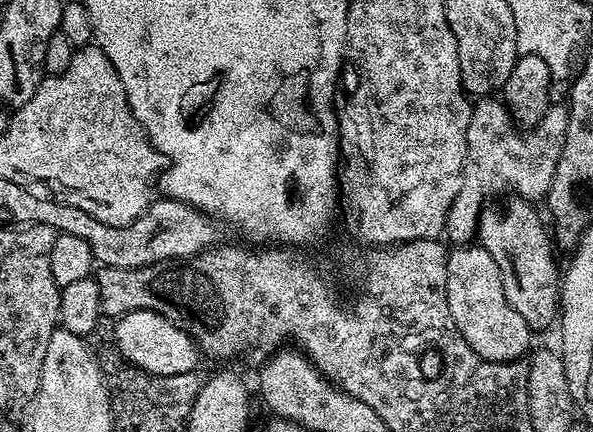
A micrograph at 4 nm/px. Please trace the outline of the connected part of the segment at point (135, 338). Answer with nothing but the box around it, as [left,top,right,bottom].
[113,311,200,375]

